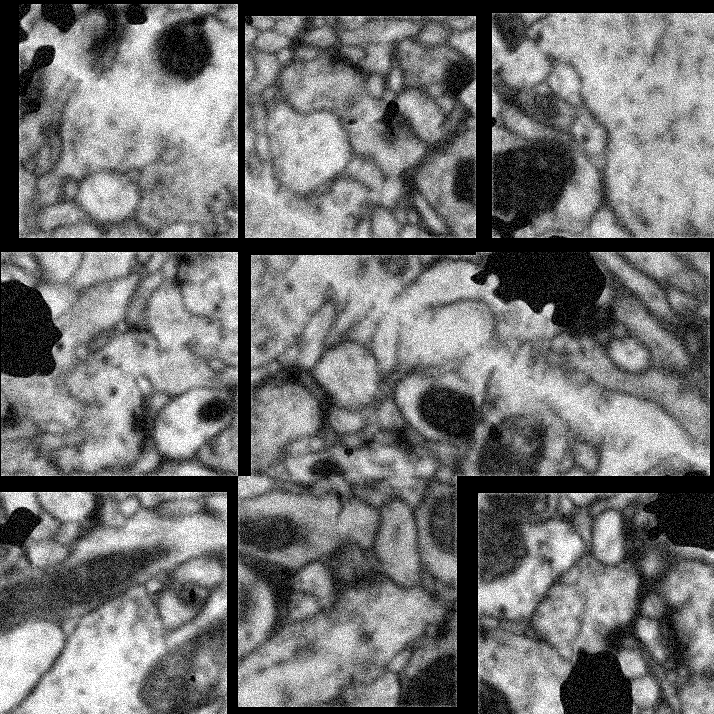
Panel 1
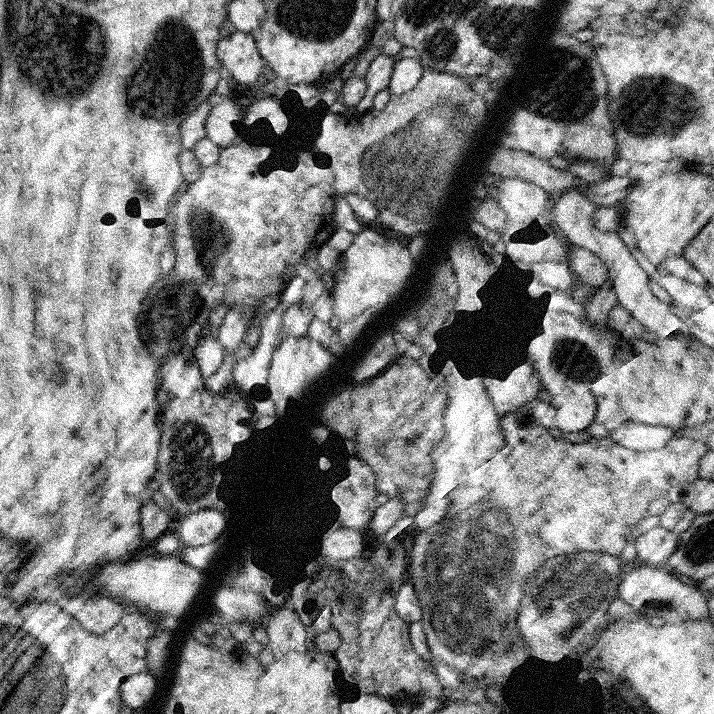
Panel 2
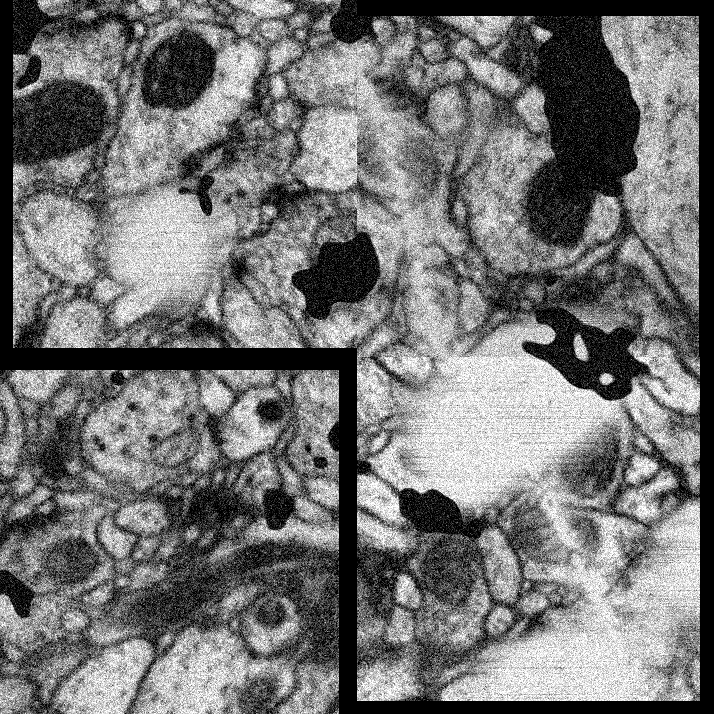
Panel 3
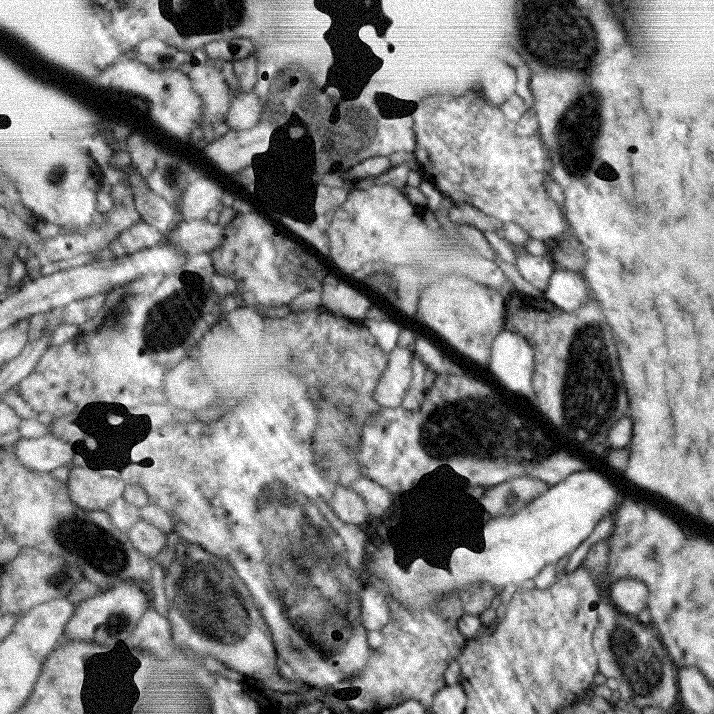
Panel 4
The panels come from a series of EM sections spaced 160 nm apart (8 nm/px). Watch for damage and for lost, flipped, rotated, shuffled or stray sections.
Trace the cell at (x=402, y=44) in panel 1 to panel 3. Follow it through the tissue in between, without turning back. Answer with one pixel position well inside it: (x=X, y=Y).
(x=482, y=106)

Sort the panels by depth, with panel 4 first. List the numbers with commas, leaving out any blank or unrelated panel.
4, 2, 3, 1

